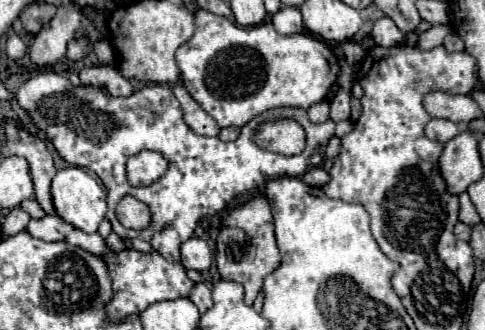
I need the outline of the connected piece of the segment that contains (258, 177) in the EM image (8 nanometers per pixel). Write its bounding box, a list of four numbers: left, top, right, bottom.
[16,73,334,261]

